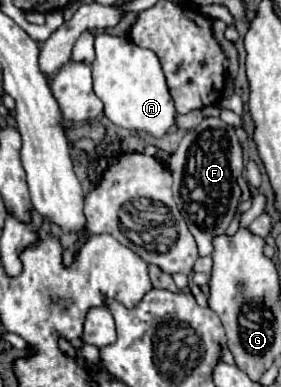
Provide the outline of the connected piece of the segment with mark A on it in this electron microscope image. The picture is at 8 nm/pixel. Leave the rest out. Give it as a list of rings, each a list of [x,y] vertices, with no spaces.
[[[96,34],[96,59],[92,63],[93,90],[104,102],[104,112],[120,128],[134,134],[150,134],[162,138],[176,122],[176,108],[166,86],[158,56],[152,50],[134,46],[128,38]]]

